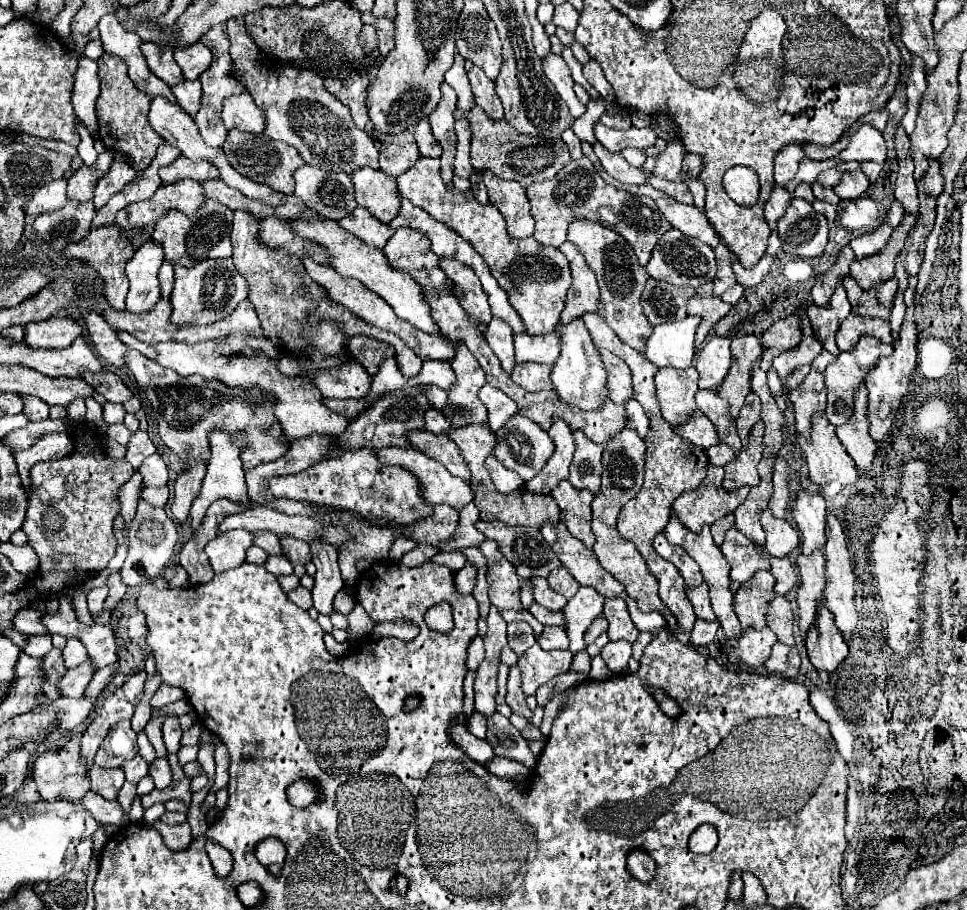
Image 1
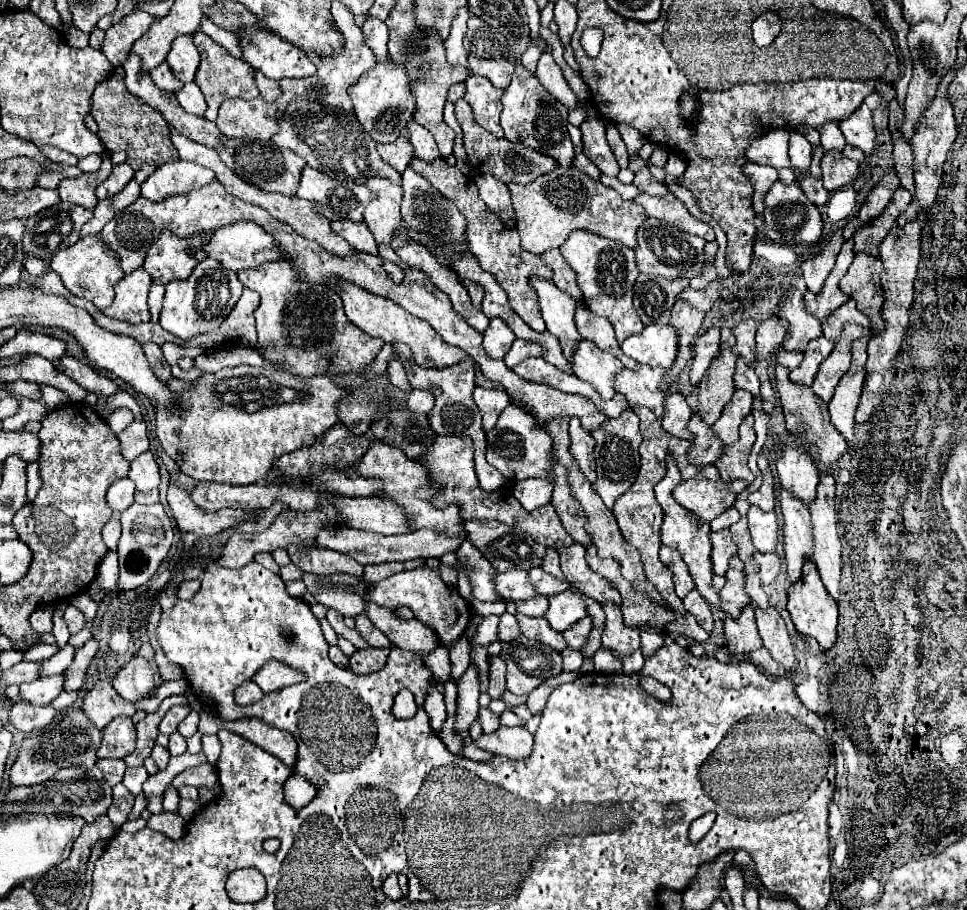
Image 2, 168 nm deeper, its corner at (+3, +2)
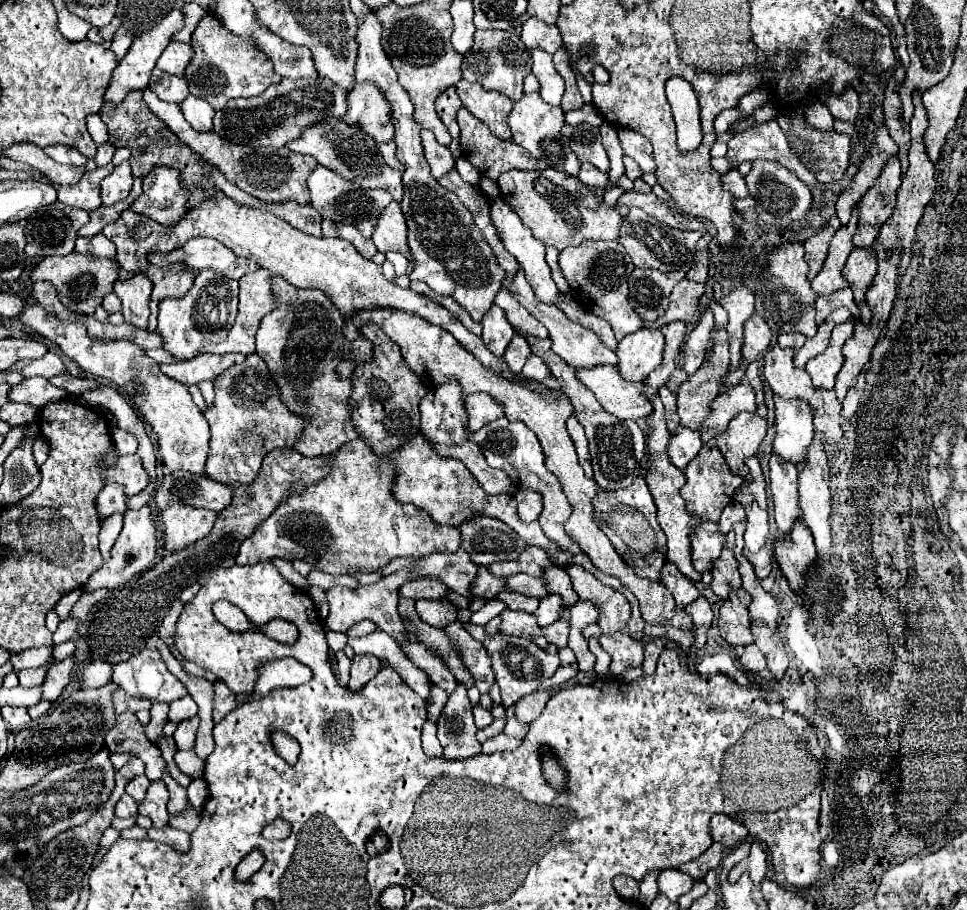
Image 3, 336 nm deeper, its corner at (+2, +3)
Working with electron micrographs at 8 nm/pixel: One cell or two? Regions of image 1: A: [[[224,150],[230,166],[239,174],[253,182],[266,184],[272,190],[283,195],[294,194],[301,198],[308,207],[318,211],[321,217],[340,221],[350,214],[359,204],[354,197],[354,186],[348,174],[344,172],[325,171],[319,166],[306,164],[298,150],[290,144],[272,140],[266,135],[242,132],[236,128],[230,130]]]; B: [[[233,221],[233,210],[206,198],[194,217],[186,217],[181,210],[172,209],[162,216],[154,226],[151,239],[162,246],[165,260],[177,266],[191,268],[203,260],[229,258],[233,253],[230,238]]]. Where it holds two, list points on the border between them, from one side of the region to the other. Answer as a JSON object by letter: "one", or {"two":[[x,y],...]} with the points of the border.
{"A":{"two":[[304,162],[293,174],[293,192]]},"B":"one"}

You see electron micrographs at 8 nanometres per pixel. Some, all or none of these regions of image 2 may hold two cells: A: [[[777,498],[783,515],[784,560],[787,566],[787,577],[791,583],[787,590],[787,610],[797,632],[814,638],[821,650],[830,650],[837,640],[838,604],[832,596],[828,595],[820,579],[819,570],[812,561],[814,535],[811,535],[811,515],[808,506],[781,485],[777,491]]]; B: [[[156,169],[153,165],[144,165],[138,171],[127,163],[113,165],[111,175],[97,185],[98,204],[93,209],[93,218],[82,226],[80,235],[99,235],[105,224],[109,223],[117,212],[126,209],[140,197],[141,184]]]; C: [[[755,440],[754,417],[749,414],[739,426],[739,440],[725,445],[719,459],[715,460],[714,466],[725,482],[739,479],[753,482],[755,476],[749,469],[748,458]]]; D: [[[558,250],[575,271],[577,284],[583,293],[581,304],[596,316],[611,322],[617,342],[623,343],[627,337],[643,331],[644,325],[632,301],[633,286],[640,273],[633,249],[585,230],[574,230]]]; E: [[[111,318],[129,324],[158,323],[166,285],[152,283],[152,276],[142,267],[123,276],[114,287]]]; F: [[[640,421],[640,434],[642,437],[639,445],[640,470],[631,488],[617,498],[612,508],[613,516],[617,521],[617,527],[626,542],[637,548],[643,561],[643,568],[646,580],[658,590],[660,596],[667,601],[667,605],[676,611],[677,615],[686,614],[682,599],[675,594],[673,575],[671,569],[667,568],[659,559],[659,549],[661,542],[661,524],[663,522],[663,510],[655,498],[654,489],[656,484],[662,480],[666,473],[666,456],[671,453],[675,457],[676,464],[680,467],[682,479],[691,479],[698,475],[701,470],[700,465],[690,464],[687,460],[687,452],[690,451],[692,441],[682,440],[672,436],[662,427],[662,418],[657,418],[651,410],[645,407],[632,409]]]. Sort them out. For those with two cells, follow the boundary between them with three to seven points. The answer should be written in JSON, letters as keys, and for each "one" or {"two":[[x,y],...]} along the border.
{"A":{"two":[[811,561],[808,560],[802,566],[800,578],[791,583]]},"B":{"two":[[135,171],[120,191],[109,198],[104,197],[98,200]]},"C":"one","D":"one","E":{"two":[[152,283],[147,297],[150,320]]},"F":"one"}

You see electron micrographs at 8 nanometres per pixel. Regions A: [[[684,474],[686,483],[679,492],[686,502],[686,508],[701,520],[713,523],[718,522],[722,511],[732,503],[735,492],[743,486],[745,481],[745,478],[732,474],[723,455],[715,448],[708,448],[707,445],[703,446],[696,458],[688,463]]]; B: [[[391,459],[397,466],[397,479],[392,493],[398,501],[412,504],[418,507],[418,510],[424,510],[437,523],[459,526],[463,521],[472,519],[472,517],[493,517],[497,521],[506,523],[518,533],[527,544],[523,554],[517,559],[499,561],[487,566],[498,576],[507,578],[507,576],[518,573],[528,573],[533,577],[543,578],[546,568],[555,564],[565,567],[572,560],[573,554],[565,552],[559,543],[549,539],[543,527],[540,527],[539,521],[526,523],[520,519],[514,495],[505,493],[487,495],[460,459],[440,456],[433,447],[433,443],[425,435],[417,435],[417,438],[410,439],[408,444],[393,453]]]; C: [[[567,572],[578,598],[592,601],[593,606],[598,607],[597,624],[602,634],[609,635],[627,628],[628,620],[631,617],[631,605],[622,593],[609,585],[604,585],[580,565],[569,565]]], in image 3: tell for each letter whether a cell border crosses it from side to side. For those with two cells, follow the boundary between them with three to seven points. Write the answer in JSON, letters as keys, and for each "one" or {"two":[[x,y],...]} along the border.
{"A":"one","B":{"two":[[527,546],[540,546],[554,564]]},"C":"one"}

